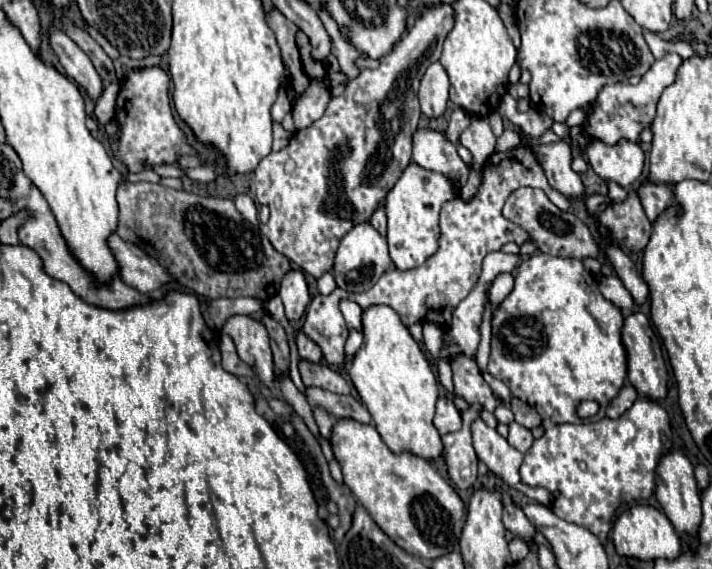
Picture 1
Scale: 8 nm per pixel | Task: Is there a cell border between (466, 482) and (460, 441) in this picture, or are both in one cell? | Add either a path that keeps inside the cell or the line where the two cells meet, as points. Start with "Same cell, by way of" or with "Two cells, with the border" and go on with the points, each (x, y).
Same cell, by way of (459, 480), (450, 457)

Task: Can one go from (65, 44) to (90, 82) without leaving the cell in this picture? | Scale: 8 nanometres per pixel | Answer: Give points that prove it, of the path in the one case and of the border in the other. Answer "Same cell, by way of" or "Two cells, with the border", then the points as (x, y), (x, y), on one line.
Same cell, by way of (78, 62)

